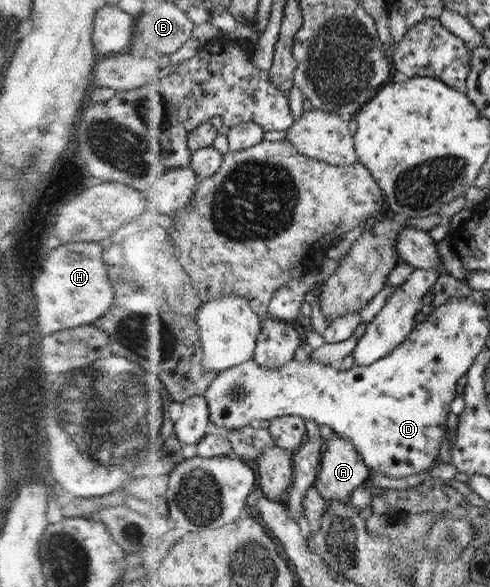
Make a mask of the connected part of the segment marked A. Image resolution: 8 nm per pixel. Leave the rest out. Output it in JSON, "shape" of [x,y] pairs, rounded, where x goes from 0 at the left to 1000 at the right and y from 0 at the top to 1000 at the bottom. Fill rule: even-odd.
{"shape":[[[684,739],[665,750],[659,785],[645,831],[667,852],[708,855],[729,833],[741,830],[761,809],[761,801],[737,779],[720,750]]]}

